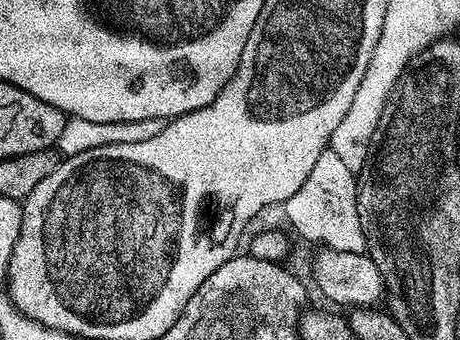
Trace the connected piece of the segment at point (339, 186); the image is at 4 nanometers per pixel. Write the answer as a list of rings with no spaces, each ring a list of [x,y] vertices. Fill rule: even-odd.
[[[324,152],[318,157],[317,163],[313,163],[309,179],[305,179],[300,189],[283,202],[281,212],[297,232],[303,233],[305,240],[316,241],[323,249],[367,253],[365,231],[361,231],[361,219],[357,215],[356,180],[356,174],[345,167],[336,153],[331,153],[328,157]]]

